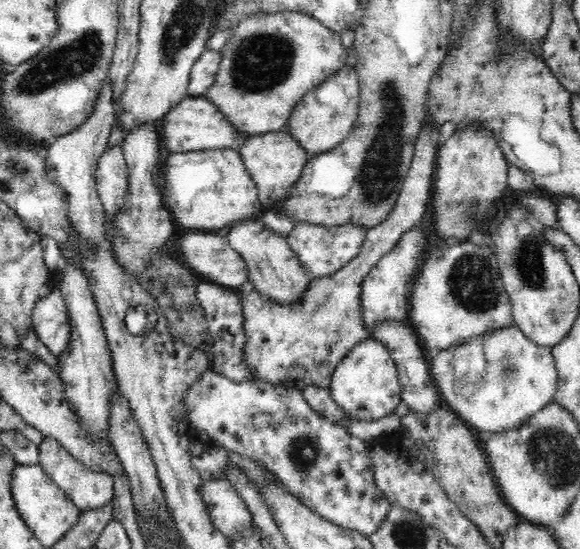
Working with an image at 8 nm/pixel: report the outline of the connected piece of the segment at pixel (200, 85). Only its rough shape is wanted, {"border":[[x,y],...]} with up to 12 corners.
{"border":[[206,48],[191,69],[188,97],[203,96],[221,69],[221,51]]}

